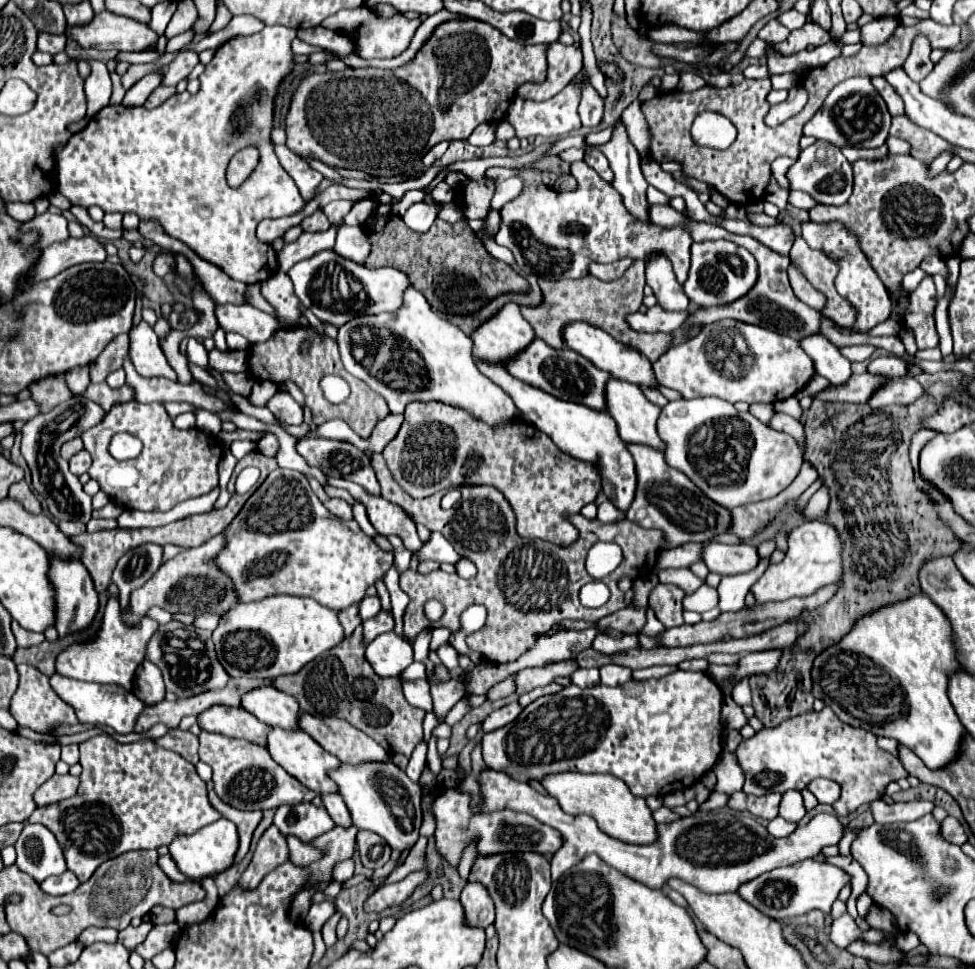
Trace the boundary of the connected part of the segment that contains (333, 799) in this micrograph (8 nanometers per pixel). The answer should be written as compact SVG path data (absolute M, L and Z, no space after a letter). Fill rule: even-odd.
M324 793L320 797L322 797L322 803L336 825L342 825L342 827L352 825L352 817L348 817L348 809L346 809L346 805L338 793Z

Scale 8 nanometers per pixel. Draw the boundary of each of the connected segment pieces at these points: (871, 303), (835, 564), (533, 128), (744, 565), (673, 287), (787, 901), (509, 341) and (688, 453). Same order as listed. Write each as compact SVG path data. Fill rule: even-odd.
M830 221L830 223L802 223L802 237L806 239L806 243L814 249L820 249L822 253L828 253L828 257L832 257L840 269L838 277L836 277L836 291L854 307L856 311L856 321L850 327L854 333L868 333L872 327L876 327L878 323L886 321L892 313L892 301L890 301L890 293L886 291L884 283L876 277L876 271L870 267L866 255L860 249L860 241L858 237L844 227L844 223L840 221Z
M820 521L806 523L790 533L788 545L790 545L790 549L788 549L784 561L770 565L764 571L764 575L750 587L750 591L754 593L754 599L758 603L786 601L792 597L808 597L816 589L822 589L824 585L830 585L840 579L840 575L842 575L842 557L840 557L842 543L840 543L834 527L824 525Z
M580 79L570 81L558 95L542 102L516 97L512 101L510 109L508 109L508 115L506 115L506 121L514 127L516 137L526 139L526 137L542 135L546 139L554 139L554 137L564 137L564 135L580 129L582 123L580 123L580 117L578 117L578 103L580 103L580 87L578 87L578 83L580 83Z
M708 541L702 549L702 561L710 571L722 575L746 573L758 565L758 553L746 543L726 545L718 541Z
M654 255L646 261L646 283L652 287L658 305L664 311L688 311L690 301L676 281L670 261L664 255Z
M806 859L790 867L774 869L770 873L764 873L762 877L756 877L754 881L744 883L738 893L744 901L754 905L758 911L772 919L786 919L786 917L798 917L812 909L820 909L823 913L830 913L832 903L838 899L838 893L844 885L850 883L850 875L842 871L836 865L830 865L826 861Z
M506 303L472 333L472 353L490 363L504 363L530 345L534 337L534 329L522 317L518 305Z
M718 397L670 401L662 409L656 427L666 445L668 465L680 469L706 497L726 509L776 497L796 479L804 461L794 437L766 427L750 413L742 413ZM710 455L722 455L720 471L732 479L728 485L710 487Z

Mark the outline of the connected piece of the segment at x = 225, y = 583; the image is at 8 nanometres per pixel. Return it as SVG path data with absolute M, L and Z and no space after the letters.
M224 533L208 539L200 547L178 553L172 561L164 561L158 573L154 573L140 589L134 589L130 593L130 607L128 611L122 611L122 621L126 625L138 625L146 617L148 609L154 605L170 611L172 615L176 613L202 615L208 611L224 615L228 609L232 609L232 605L238 603L238 597L236 593L232 593L232 581L228 581L228 577L224 577L224 573L220 573L220 569L212 565L220 549L224 549Z

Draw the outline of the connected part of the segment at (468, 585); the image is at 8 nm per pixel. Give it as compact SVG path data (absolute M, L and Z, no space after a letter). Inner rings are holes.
M380 455L372 457L372 467L376 471L378 483L382 487L382 497L400 505L416 523L426 525L430 531L440 531L446 537L450 537L450 543L462 553L462 557L470 559L478 567L478 575L472 579L462 579L457 574L449 574L441 569L434 570L427 575L418 571L406 569L400 575L400 589L410 597L410 605L404 611L404 637L416 637L422 629L430 627L460 627L460 613L468 605L484 605L488 607L488 619L482 629L468 635L468 647L482 653L490 661L506 663L518 659L526 649L530 649L536 639L550 631L554 623L562 619L584 619L588 623L596 623L602 617L624 609L624 593L616 587L618 579L622 575L628 575L632 579L640 577L642 571L648 575L656 563L658 549L662 545L662 533L656 529L644 529L628 519L618 521L614 525L600 523L596 519L587 519L580 513L568 517L568 520L580 531L580 537L576 545L570 545L570 549L560 549L554 545L544 543L544 557L534 557L532 573L528 579L524 579L524 557L516 557L516 549L524 549L524 539L516 533L516 517L510 509L510 503L504 499L504 495L494 487L474 487L466 485L462 487L462 499L448 511L440 507L440 499L444 491L438 491L430 495L428 499L412 499L408 493L400 489L400 485L392 479L384 459ZM596 541L614 541L620 545L624 559L604 579L608 585L612 597L610 603L606 603L600 609L588 609L580 603L578 591L582 585L590 583L592 577L584 569L586 553ZM644 565L644 567L642 567ZM538 575L538 577L536 577ZM428 599L440 599L446 607L446 613L440 621L432 623L424 617L424 603Z

